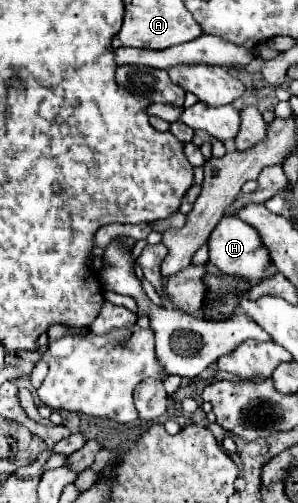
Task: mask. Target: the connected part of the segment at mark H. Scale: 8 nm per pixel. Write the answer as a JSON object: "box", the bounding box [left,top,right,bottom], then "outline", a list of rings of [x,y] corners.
{"box":[208,217,272,285],"outline":[[[222,217],[222,221],[216,225],[208,239],[210,247],[210,263],[216,265],[224,275],[238,277],[242,281],[248,281],[250,285],[256,285],[268,277],[268,269],[272,265],[272,259],[268,257],[268,249],[264,249],[264,241],[256,229],[248,227],[248,223],[240,221],[238,217]]]}

